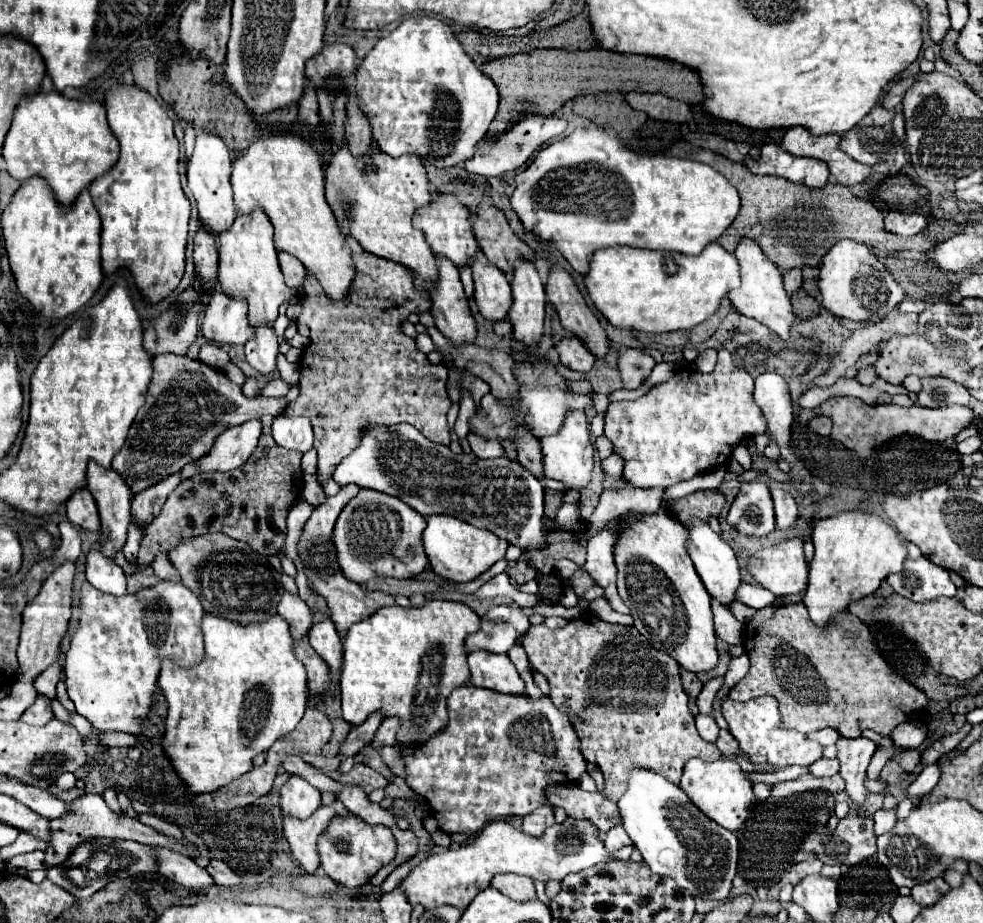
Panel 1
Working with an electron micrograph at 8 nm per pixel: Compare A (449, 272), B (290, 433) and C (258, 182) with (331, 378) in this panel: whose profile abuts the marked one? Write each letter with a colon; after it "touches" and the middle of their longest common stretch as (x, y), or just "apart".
A: touches (430, 300)
B: touches (310, 423)
C: touches (351, 281)

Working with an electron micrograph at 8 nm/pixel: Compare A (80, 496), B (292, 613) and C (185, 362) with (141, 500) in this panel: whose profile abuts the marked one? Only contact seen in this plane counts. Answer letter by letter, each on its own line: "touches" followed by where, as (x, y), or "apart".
A: apart
B: apart
C: touches (157, 482)

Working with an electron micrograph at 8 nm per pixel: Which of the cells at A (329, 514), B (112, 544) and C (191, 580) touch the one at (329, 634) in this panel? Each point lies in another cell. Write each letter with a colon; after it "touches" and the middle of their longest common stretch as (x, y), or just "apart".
A: touches (335, 626)
B: apart
C: apart

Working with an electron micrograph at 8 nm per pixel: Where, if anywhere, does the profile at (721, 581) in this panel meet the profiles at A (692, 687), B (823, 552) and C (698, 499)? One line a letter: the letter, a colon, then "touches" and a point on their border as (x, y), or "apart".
A: apart
B: apart
C: touches (697, 518)

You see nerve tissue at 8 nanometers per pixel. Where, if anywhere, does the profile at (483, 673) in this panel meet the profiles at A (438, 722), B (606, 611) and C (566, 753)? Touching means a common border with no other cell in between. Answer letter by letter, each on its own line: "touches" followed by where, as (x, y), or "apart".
A: touches (467, 669)
B: apart
C: touches (495, 690)

